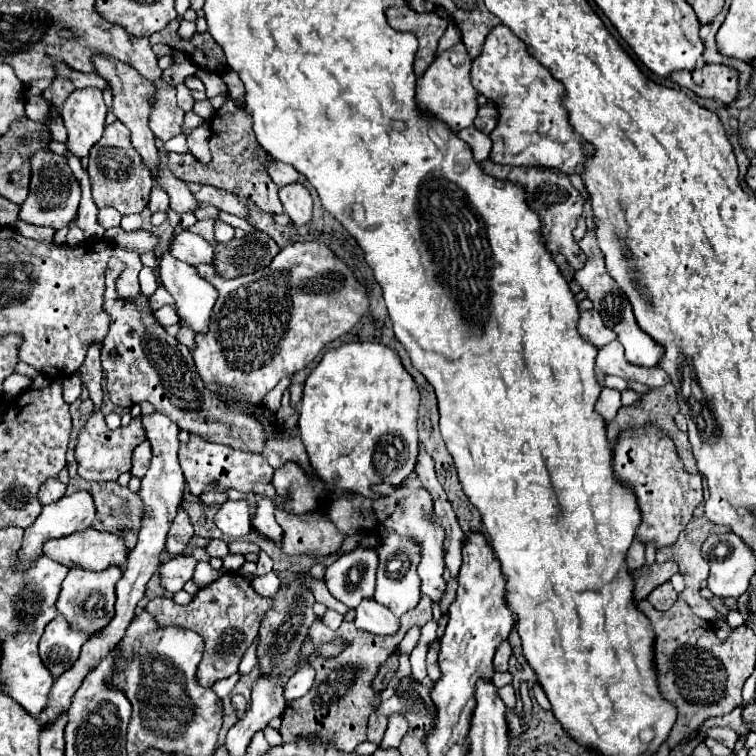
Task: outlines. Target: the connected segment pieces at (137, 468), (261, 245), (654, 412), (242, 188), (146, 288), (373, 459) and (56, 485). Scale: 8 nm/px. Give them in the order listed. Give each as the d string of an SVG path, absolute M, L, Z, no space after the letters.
M144 441L140 443L136 449L134 449L134 455L132 455L132 477L138 477L142 479L146 475L146 469L150 467L150 441Z
M262 231L246 233L244 239L232 239L216 245L214 269L220 277L232 279L238 275L254 273L272 263L280 253L280 247Z
M672 383L664 385L664 387L658 387L658 389L650 389L650 393L644 393L642 395L642 401L632 405L632 407L622 407L616 415L616 419L612 423L608 423L608 439L612 443L616 443L618 435L620 435L620 429L622 427L628 427L628 425L646 425L646 423L656 423L660 429L664 429L666 435L670 435L676 443L676 449L678 449L678 455L684 463L684 467L688 469L688 473L698 473L698 467L696 467L696 461L692 457L692 451L690 451L690 443L688 443L688 435L682 433L676 423L674 423L674 415L678 413L678 401L676 401L676 387Z
M230 99L224 103L214 113L211 121L212 136L209 140L209 150L212 153L212 161L208 165L198 165L190 153L186 155L168 155L168 169L182 181L186 183L198 183L198 185L212 185L236 195L244 195L252 201L254 205L266 213L284 213L282 203L278 201L278 189L274 181L270 181L270 175L266 173L262 159L268 157L258 149L258 143L252 141L252 125L250 125L250 115L238 109Z
M143 266L139 273L140 293L146 297L151 297L157 289L155 276L147 266Z
M344 343L338 349L326 351L318 367L306 379L304 397L298 407L300 439L308 451L316 475L324 483L354 491L370 499L380 497L372 491L372 485L388 483L392 487L400 487L416 465L418 405L420 393L416 389L416 383L402 367L396 351L380 343Z
M50 478L40 487L38 499L42 501L42 505L50 505L58 501L64 493L66 493L66 485L57 478Z

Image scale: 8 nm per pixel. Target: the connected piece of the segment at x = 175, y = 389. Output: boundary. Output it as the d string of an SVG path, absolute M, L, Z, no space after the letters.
M118 259L108 261L104 311L110 315L112 323L110 323L110 333L102 345L102 367L106 373L106 387L108 387L110 401L118 407L132 407L134 403L150 401L160 413L166 413L178 427L182 427L190 433L198 433L198 435L206 437L206 441L218 441L222 445L230 445L230 447L246 449L246 451L262 449L262 445L264 445L262 425L258 425L258 421L250 421L250 417L246 417L246 415L240 415L240 413L228 409L220 397L216 397L212 391L208 391L202 385L202 379L198 377L198 371L194 369L194 361L190 357L188 347L178 343L174 337L166 335L166 331L154 321L154 315L148 309L148 299L138 297L136 301L118 301L114 283L122 269L124 269L124 265Z

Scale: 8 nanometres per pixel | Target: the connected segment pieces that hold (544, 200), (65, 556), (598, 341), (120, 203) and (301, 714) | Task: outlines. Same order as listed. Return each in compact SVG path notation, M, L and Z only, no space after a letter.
M490 159L482 161L482 171L496 177L496 179L516 179L516 183L522 183L526 187L526 195L528 195L528 203L530 207L540 215L542 219L542 235L544 241L548 243L546 247L554 253L562 253L566 257L566 261L578 271L584 267L586 263L586 255L582 253L582 249L578 247L578 243L572 237L572 231L578 223L578 219L582 217L582 209L584 209L584 197L580 195L578 189L572 187L570 177L566 173L558 173L554 169L538 169L538 167L502 167L502 165L494 165Z
M86 529L74 535L46 541L44 555L66 567L82 567L90 571L106 569L106 565L126 565L126 545L118 535Z
M594 309L580 313L578 331L582 331L582 333L584 333L584 337L586 337L588 341L592 341L598 349L600 349L600 347L604 347L606 343L610 343L610 341L614 341L614 339L616 339L614 331L612 331L610 327L606 327L606 325L604 325L602 317L600 317L600 315L598 315L598 311L594 311Z
M120 121L106 125L102 139L94 145L88 159L88 177L92 185L92 199L102 207L114 207L122 215L140 213L148 205L148 195L152 189L152 177L146 165L142 165L142 157L132 147L130 131Z
M424 597L410 613L404 613L400 617L402 629L396 635L378 637L368 631L356 629L352 621L344 621L340 629L332 633L320 619L316 619L314 625L310 627L312 641L322 643L322 641L330 641L330 637L342 637L344 641L350 641L350 645L342 651L342 655L334 657L334 661L314 661L314 669L316 669L314 685L304 697L292 701L282 713L282 725L278 729L282 739L288 743L298 739L300 735L318 733L324 739L332 739L338 745L338 749L346 753L354 753L354 749L366 741L368 717L378 707L376 695L370 689L370 681L374 679L374 673L378 673L378 665L382 665L382 661L386 661L386 657L390 657L390 653L398 649L398 643L402 641L402 637L410 627L414 625L422 627L428 621L430 619L424 619Z

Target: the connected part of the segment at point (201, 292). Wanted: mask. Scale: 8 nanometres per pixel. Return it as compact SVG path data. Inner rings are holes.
M170 249L160 255L160 279L174 297L180 317L196 331L206 333L210 311L216 301L216 289L204 281L194 267L174 259Z

